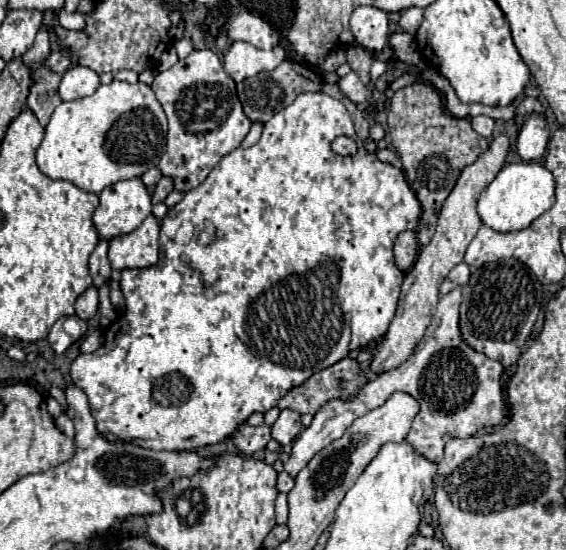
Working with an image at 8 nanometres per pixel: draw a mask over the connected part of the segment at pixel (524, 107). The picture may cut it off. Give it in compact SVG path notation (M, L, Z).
M527 96L521 98L519 104L517 104L517 112L519 112L519 114L529 114L529 112L539 112L539 114L543 114L543 110L545 110L545 108L543 108L535 98L527 98Z

